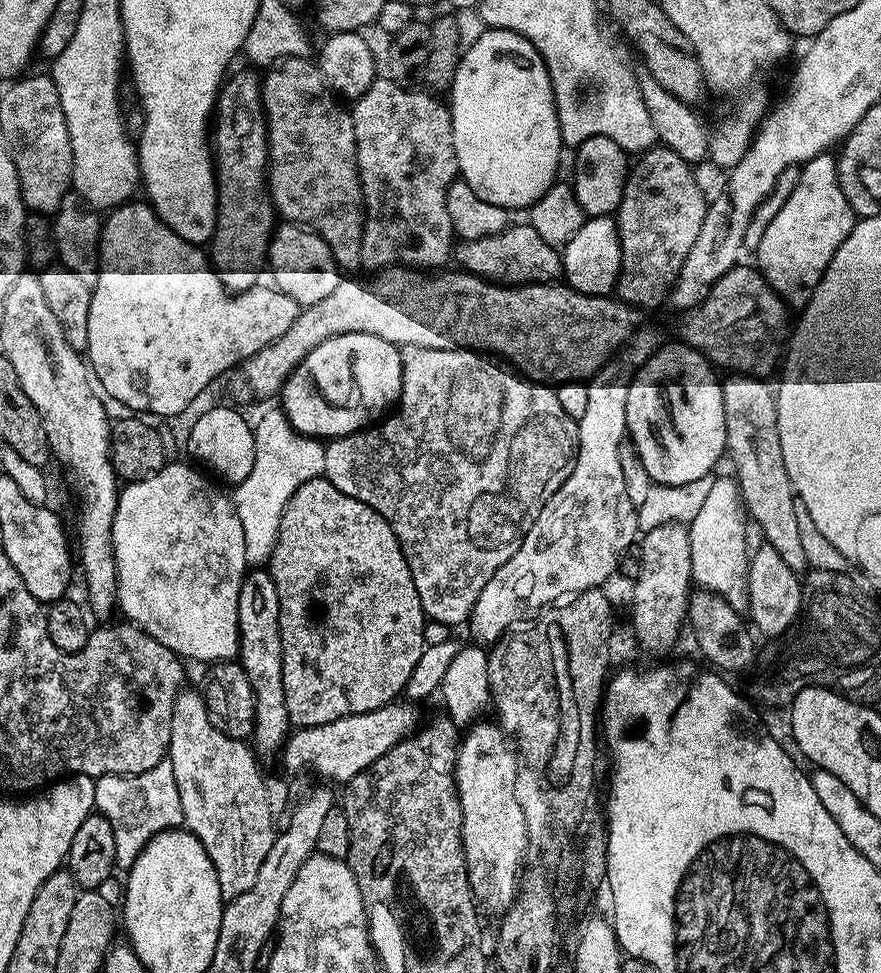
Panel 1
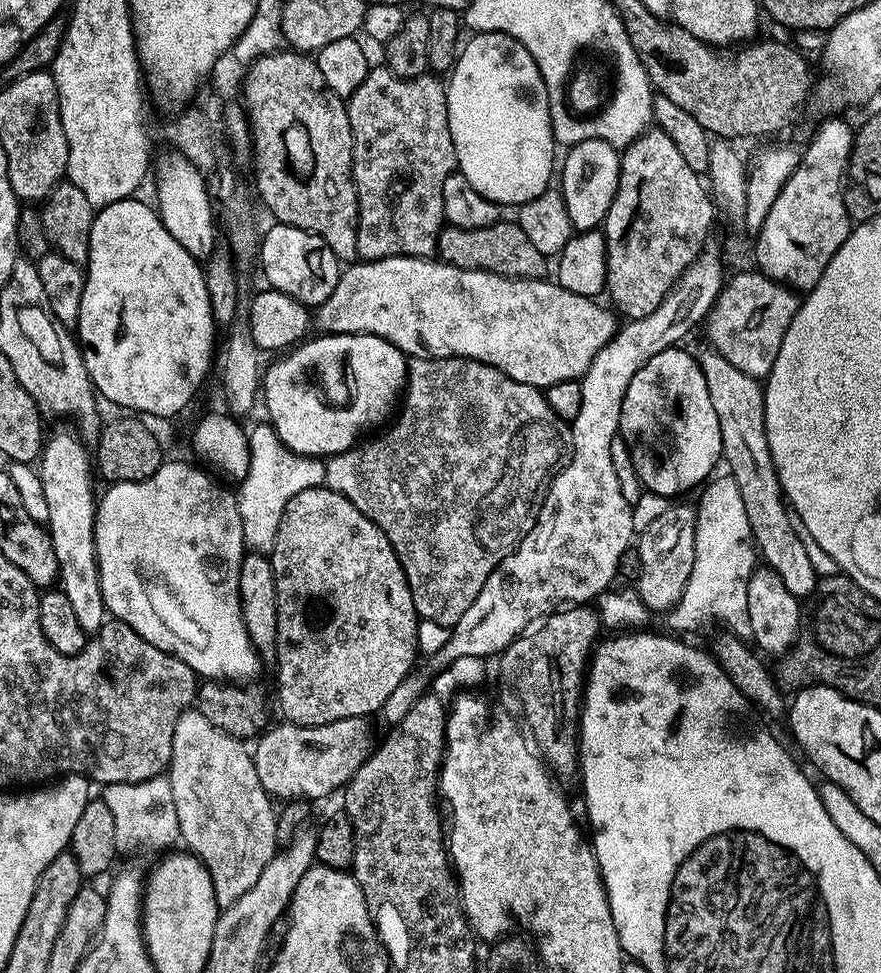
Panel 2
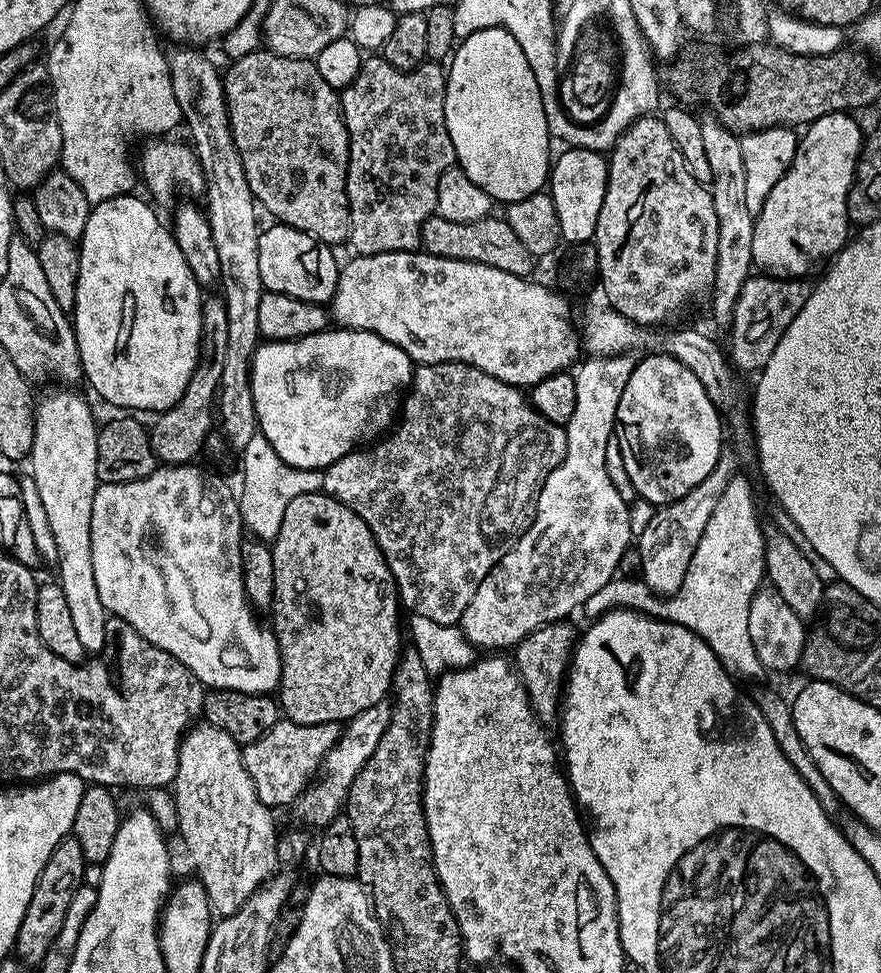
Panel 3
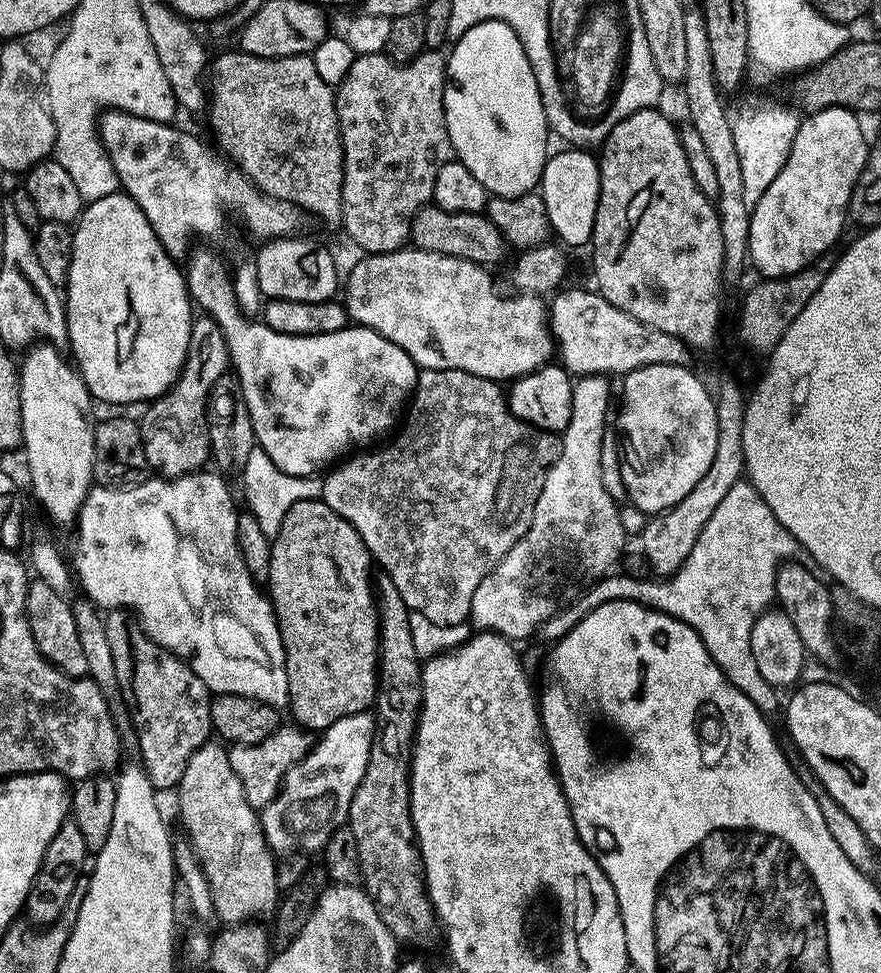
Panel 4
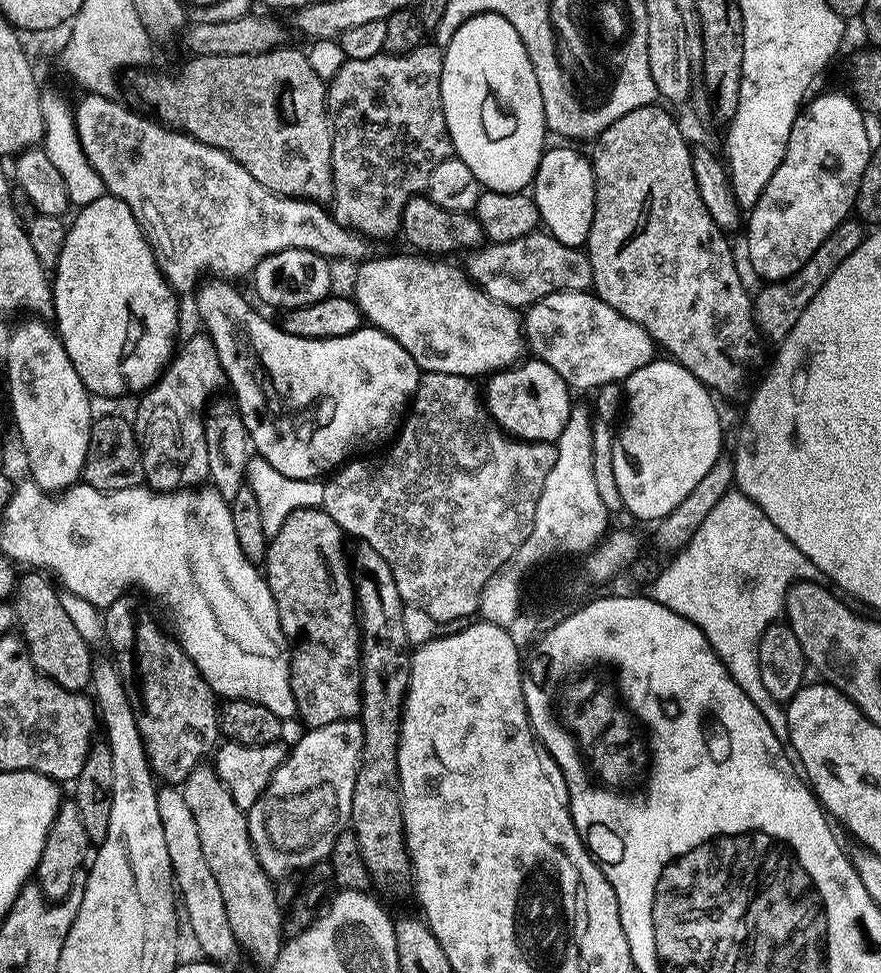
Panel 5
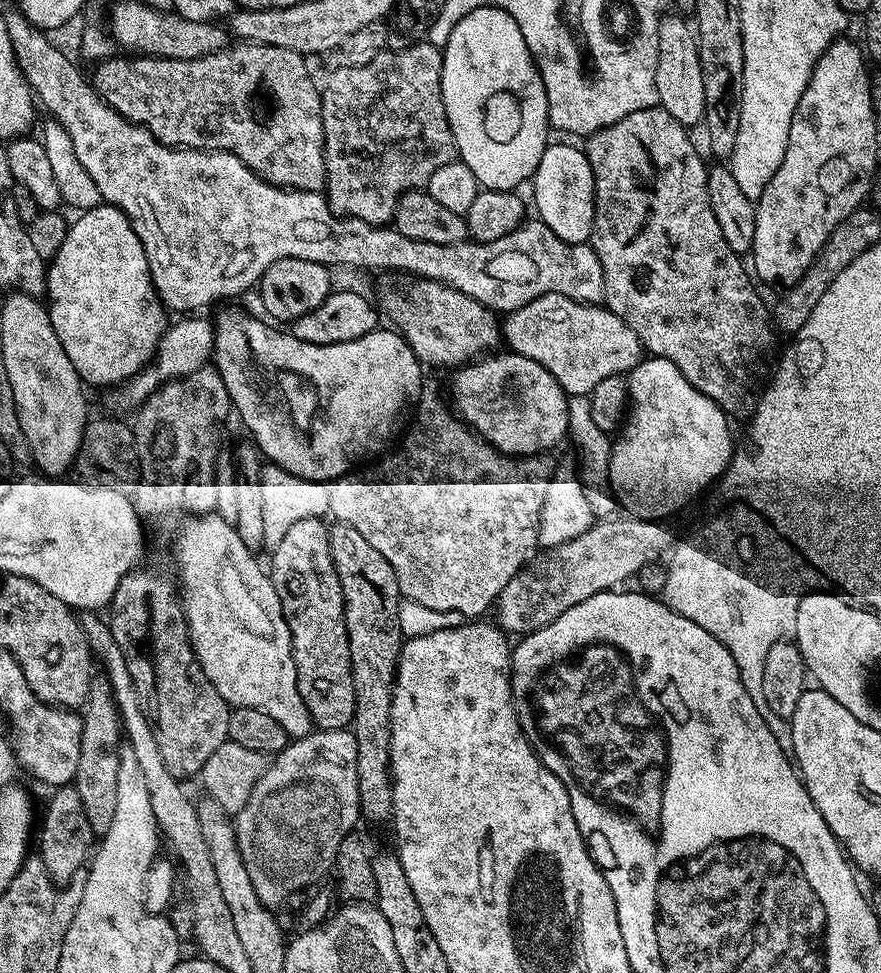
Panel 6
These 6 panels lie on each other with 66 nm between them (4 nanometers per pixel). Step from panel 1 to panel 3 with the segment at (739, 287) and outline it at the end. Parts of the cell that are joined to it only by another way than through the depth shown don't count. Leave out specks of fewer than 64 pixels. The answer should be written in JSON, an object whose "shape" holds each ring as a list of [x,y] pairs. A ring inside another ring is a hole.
{"shape":[[[752,274],[748,278],[741,288],[741,293],[738,294],[737,304],[733,310],[733,322],[726,337],[727,355],[737,369],[740,367],[744,372],[756,374],[763,370],[766,362],[770,362],[770,354],[774,354],[774,346],[778,346],[782,334],[786,334],[786,326],[790,326],[790,322],[794,322],[798,310],[802,310],[802,306],[806,306],[806,298],[810,291],[808,282],[804,278],[777,278],[767,274]]]}

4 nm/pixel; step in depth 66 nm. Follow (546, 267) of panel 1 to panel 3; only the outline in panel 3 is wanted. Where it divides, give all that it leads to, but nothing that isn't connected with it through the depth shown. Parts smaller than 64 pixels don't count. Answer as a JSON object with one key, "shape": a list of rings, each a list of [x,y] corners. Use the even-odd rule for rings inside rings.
{"shape":[[[493,214],[474,222],[450,222],[450,218],[434,215],[422,226],[420,248],[438,258],[450,258],[462,262],[478,262],[482,266],[494,266],[515,276],[531,277],[534,258],[518,242],[518,234],[510,230],[507,219]]]}

